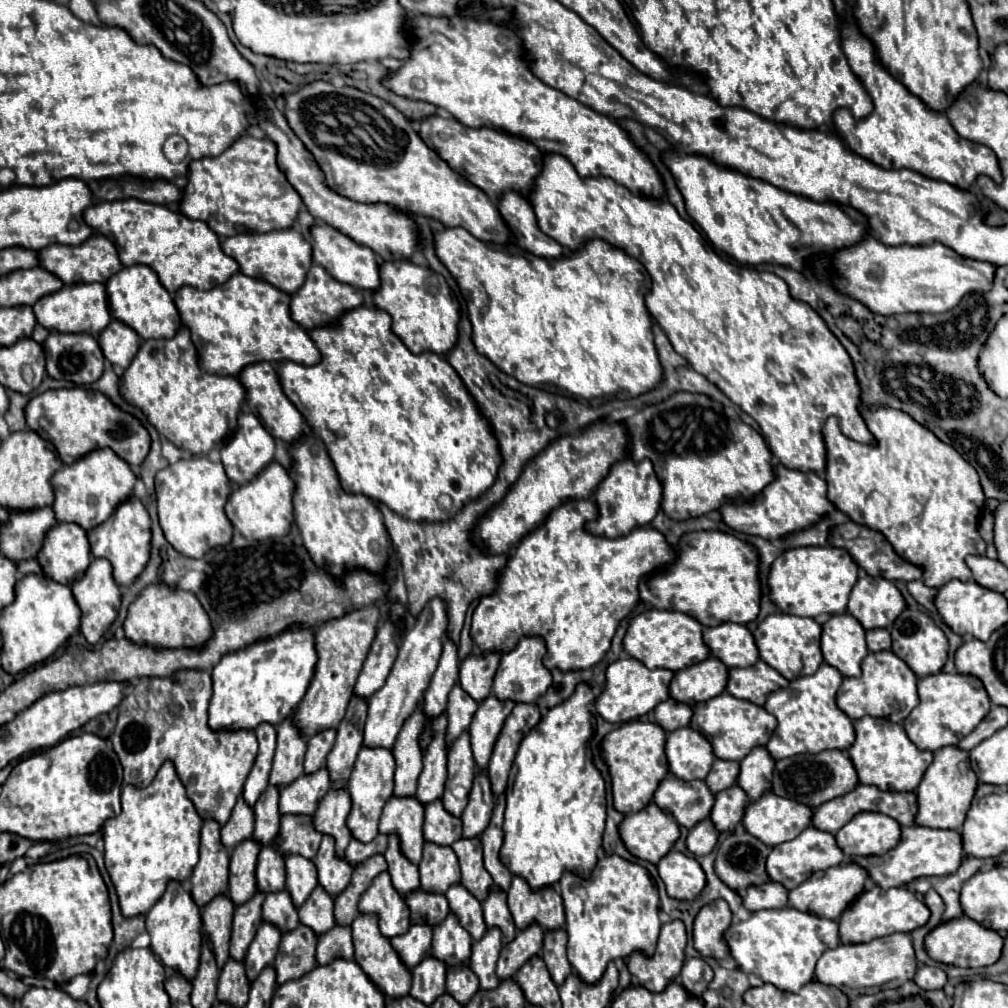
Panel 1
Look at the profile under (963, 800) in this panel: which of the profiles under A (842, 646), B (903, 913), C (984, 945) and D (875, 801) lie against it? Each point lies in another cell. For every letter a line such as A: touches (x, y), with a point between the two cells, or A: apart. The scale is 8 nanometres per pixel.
A: apart
B: apart
C: apart
D: touches (916, 807)

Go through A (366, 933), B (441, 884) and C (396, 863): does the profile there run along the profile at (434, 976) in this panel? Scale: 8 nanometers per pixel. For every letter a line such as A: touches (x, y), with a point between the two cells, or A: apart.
A: touches (410, 983)
B: apart
C: apart

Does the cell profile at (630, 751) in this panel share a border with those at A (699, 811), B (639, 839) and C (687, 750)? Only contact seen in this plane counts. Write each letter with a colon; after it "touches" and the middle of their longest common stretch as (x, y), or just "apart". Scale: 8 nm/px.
A: touches (657, 786)
B: touches (640, 809)
C: touches (665, 753)

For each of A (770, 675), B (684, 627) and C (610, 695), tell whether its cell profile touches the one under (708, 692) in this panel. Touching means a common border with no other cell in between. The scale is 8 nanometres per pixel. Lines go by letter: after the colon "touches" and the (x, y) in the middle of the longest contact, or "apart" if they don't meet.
A: touches (726, 679)
B: touches (692, 663)
C: touches (669, 685)

